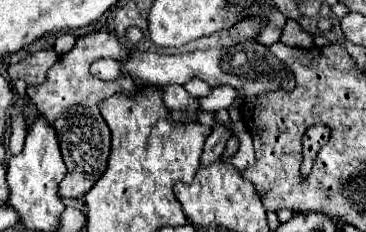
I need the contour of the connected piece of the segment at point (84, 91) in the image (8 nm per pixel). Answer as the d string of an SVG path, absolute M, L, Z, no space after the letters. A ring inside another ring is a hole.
M93 32L81 36L77 38L77 46L71 52L59 56L59 60L51 66L51 70L47 72L47 80L43 84L27 88L31 104L35 104L39 114L45 116L45 120L55 128L61 144L61 156L67 166L67 174L61 182L63 198L83 198L85 192L93 188L93 184L101 178L101 174L107 168L107 158L111 150L111 132L99 112L99 102L117 92L125 92L129 96L135 96L135 92L139 92L139 88L129 76L103 82L89 72L89 66L93 64L93 60L102 57L125 61L128 54L129 51L111 32Z

